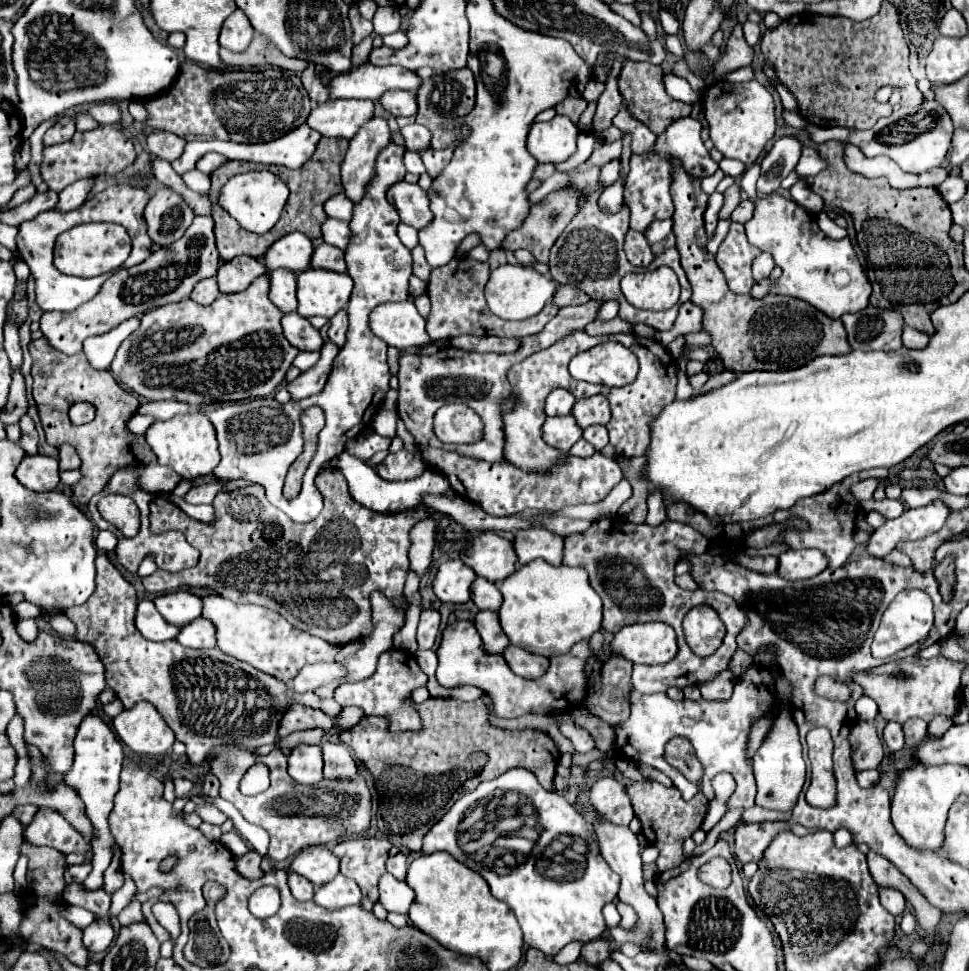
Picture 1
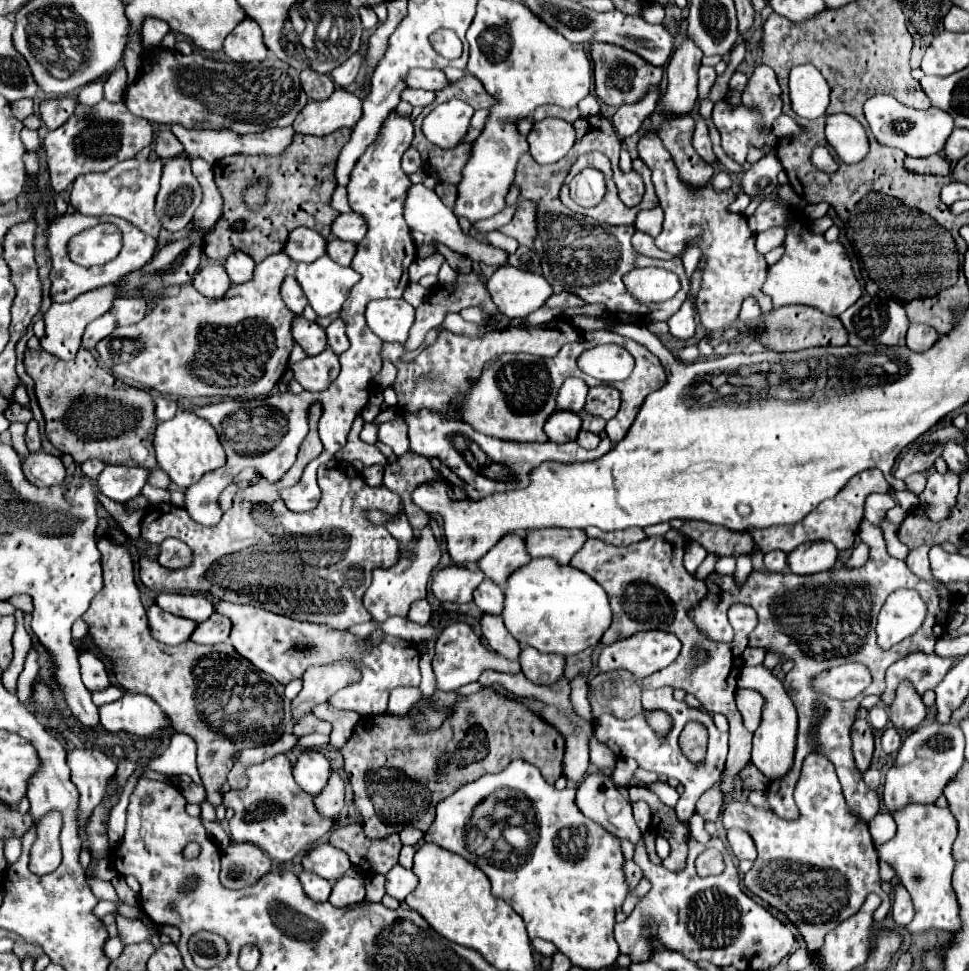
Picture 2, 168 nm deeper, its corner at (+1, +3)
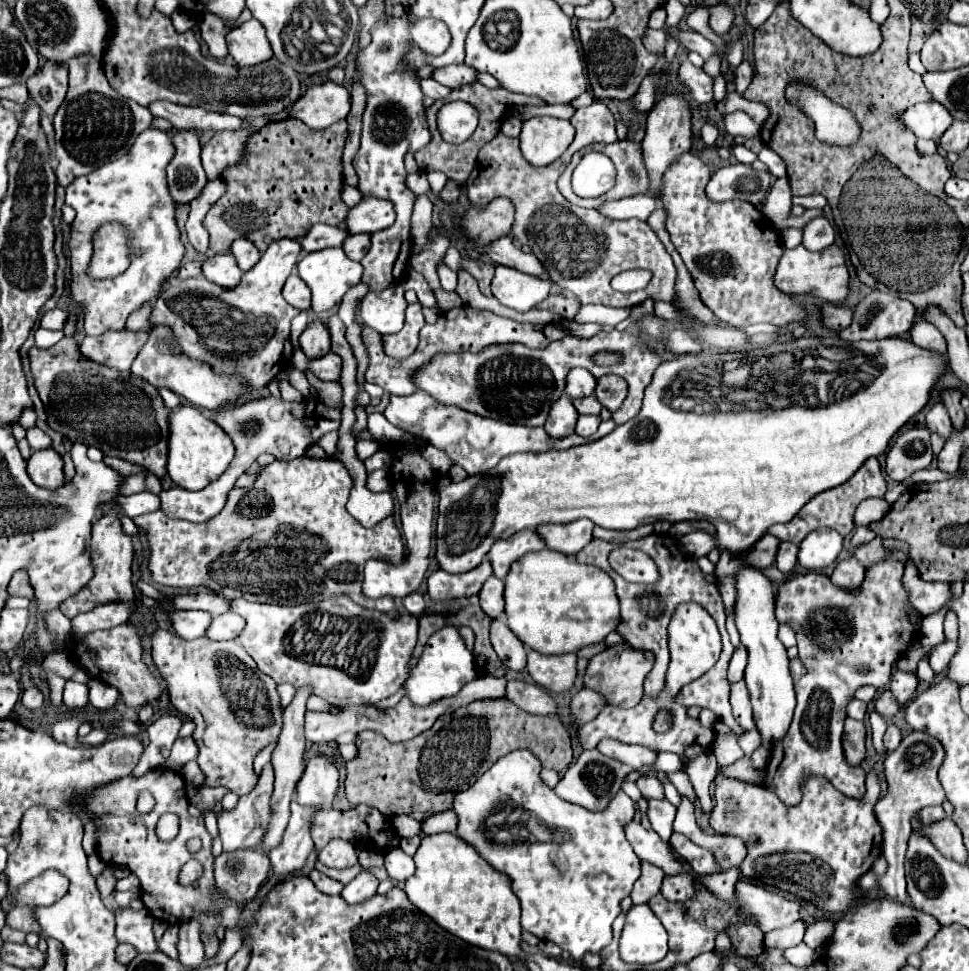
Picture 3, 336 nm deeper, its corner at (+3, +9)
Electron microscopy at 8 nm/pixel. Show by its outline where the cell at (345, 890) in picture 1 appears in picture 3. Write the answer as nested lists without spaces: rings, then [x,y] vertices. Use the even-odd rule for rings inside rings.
[[[361,871],[353,881],[349,881],[343,891],[341,891],[341,897],[347,901],[347,903],[359,903],[359,901],[365,901],[369,897],[375,895],[377,891],[377,877],[371,875],[369,871]]]

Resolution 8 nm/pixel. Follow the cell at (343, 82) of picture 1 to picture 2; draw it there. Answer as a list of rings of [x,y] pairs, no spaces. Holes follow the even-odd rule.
[[[413,69],[413,71],[409,71],[409,77],[405,79],[405,83],[407,83],[407,87],[415,87],[415,89],[441,91],[451,81],[439,69]]]

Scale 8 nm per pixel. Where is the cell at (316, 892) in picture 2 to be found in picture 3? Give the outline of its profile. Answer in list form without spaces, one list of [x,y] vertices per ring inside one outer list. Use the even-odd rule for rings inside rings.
[[[313,869],[309,877],[311,877],[311,881],[315,883],[315,887],[317,887],[321,893],[325,893],[325,895],[339,895],[341,889],[343,889],[343,885],[341,885],[339,881],[323,875],[323,873],[317,871],[317,869]]]

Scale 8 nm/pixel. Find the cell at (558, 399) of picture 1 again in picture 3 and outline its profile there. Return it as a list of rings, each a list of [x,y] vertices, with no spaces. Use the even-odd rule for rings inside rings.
[[[573,369],[567,375],[567,385],[565,385],[565,395],[569,395],[571,399],[579,399],[579,397],[589,397],[595,391],[595,377],[587,371],[587,369]]]

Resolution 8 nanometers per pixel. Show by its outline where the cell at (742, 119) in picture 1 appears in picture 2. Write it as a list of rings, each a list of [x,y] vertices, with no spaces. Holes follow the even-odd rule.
[[[727,101],[715,103],[713,123],[721,133],[721,139],[723,139],[721,145],[725,153],[741,165],[745,163],[745,155],[751,145],[761,149],[763,145],[773,147],[777,143],[775,135],[769,135],[769,137],[759,135],[761,117],[753,113],[753,109],[747,109],[743,105],[731,107]]]

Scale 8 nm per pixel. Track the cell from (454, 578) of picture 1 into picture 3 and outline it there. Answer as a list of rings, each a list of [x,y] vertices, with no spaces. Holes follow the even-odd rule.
[[[487,559],[473,571],[459,573],[459,575],[437,569],[427,579],[429,595],[431,595],[431,599],[451,599],[451,597],[463,597],[463,595],[471,597],[479,591],[479,587],[491,573],[493,571],[491,571],[491,565],[487,563]]]

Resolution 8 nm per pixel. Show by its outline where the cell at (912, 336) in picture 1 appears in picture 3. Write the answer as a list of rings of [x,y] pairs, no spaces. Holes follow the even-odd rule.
[[[919,319],[919,321],[913,323],[913,327],[911,327],[911,341],[917,347],[923,347],[923,349],[945,351],[945,339],[943,339],[943,335],[927,319]]]

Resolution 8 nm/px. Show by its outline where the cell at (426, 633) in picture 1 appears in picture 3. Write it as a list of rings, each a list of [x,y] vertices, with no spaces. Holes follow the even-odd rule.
[[[411,593],[411,595],[407,595],[407,599],[403,599],[403,607],[407,613],[419,617],[425,611],[425,601],[423,601],[421,593]]]

